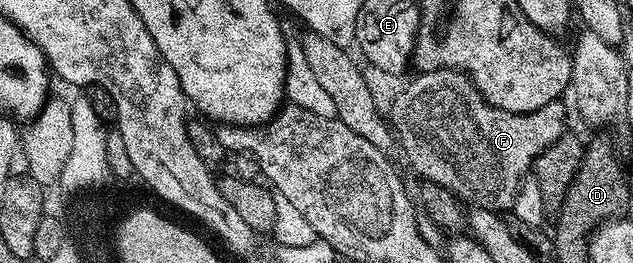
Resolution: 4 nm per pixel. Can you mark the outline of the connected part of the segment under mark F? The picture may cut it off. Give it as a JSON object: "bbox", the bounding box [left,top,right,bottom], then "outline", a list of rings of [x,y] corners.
{"bbox":[389,68,568,210],"outline":[[[453,68],[419,72],[416,77],[392,102],[391,116],[389,112],[394,139],[398,147],[399,144],[403,147],[412,170],[423,176],[419,178],[426,183],[452,192],[468,205],[492,210],[510,209],[514,205],[519,183],[534,169],[535,159],[568,131],[567,112],[562,103],[541,106],[541,110],[532,112],[506,112],[487,103],[470,79]]]}

